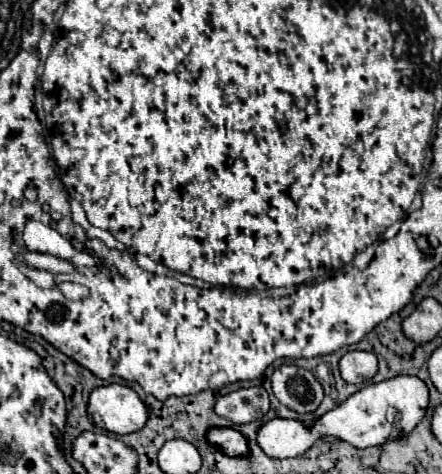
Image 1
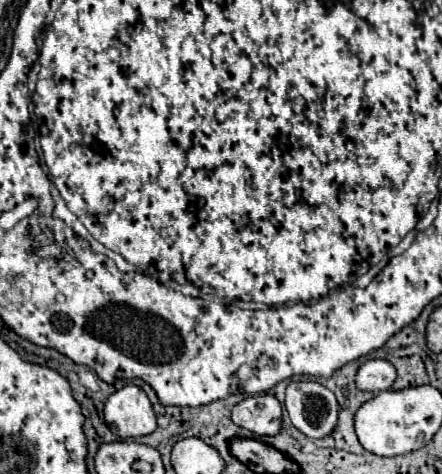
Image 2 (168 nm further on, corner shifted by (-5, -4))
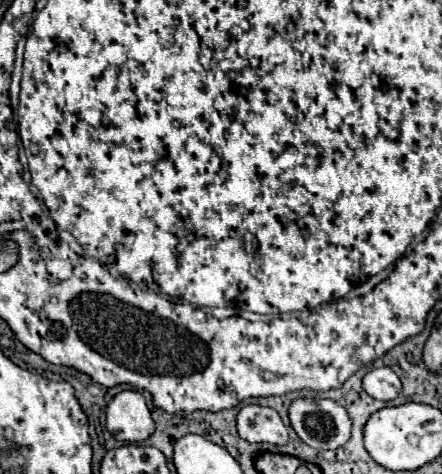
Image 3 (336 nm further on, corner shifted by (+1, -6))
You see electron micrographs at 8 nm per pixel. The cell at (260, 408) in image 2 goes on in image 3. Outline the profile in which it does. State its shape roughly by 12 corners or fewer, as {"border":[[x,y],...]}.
{"border":[[248,404],[238,434],[248,442],[286,444],[274,408]]}

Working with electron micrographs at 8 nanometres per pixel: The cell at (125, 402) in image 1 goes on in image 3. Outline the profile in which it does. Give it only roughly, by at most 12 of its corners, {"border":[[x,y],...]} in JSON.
{"border":[[116,394],[108,404],[110,434],[142,442],[156,428],[144,396]]}

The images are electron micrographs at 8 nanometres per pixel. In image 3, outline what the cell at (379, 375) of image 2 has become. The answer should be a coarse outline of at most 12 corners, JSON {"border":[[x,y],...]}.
{"border":[[390,368],[364,376],[364,390],[390,402],[402,392],[400,378]]}

